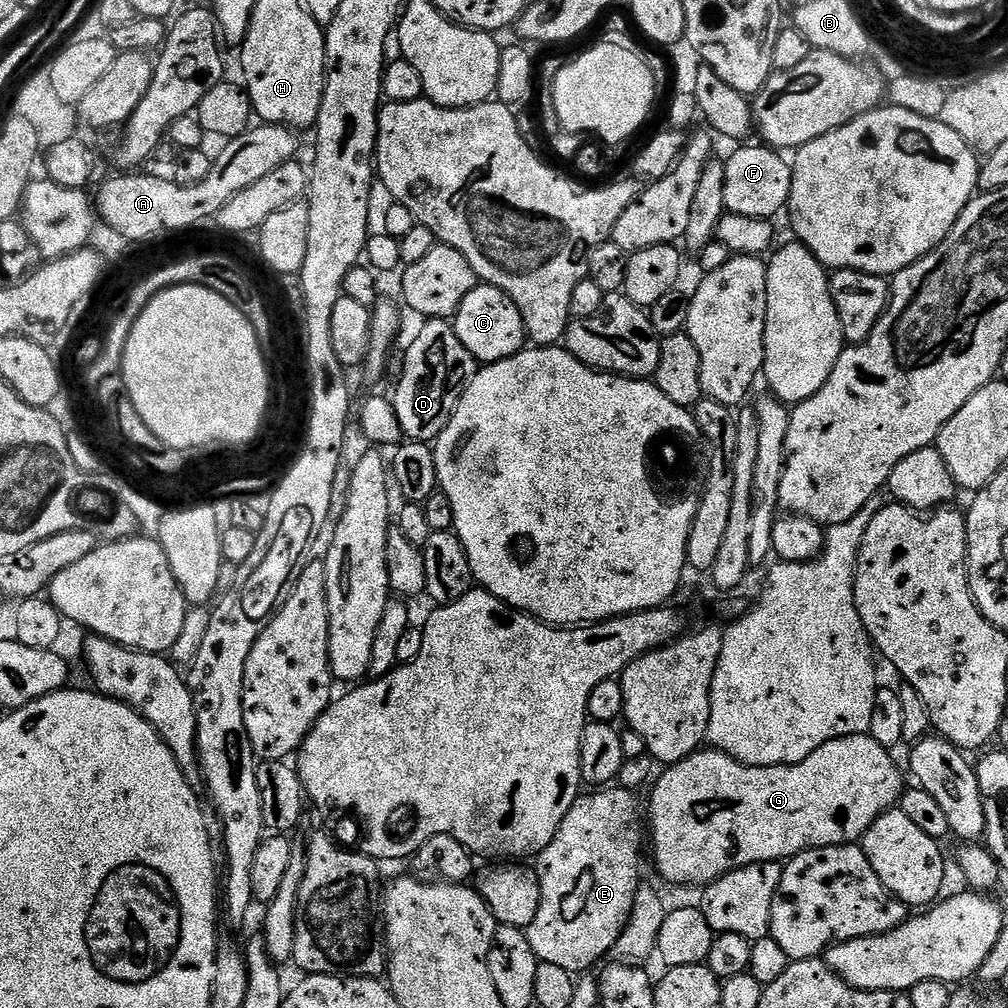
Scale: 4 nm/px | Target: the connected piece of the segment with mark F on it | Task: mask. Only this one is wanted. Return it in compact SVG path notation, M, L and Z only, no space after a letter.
M767 146L740 148L732 157L724 160L726 170L725 209L734 214L746 214L746 218L776 218L788 207L792 189L792 166L783 160L779 151Z

